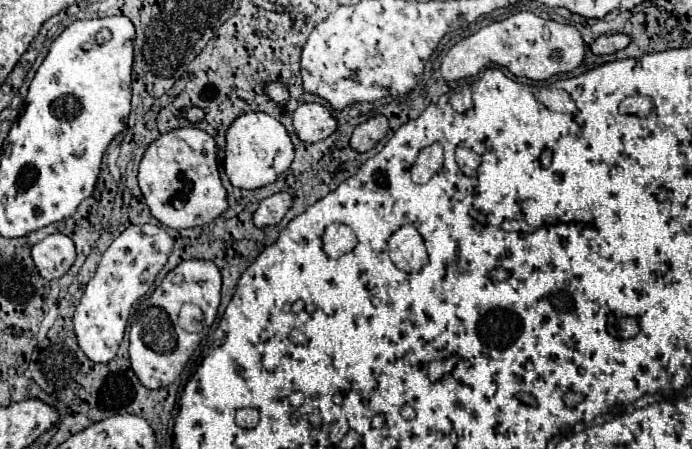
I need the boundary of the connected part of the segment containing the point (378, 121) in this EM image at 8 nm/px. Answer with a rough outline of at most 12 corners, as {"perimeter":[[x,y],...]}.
{"perimeter":[[376,114],[356,126],[350,146],[374,148],[388,134],[388,118]]}

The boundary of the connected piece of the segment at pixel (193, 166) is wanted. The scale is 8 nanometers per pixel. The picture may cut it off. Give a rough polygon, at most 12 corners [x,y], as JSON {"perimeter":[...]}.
{"perimeter":[[192,126],[140,162],[152,216],[210,224],[228,208],[216,142]]}

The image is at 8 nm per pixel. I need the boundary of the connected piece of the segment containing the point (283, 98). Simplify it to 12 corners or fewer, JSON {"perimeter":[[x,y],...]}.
{"perimeter":[[266,82],[264,94],[278,106],[290,100],[286,84]]}

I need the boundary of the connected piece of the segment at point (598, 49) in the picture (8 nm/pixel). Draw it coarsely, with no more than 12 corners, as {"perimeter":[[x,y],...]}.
{"perimeter":[[604,34],[590,44],[592,54],[624,50],[626,34]]}

